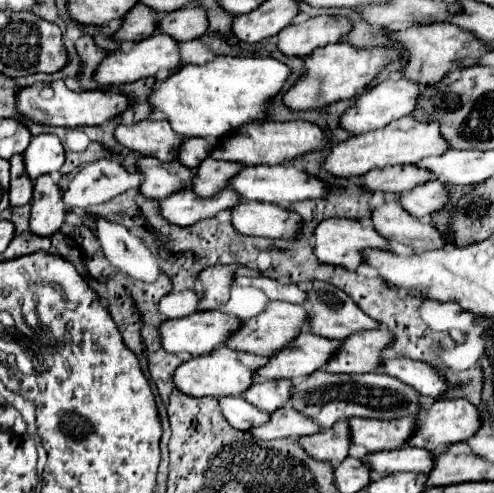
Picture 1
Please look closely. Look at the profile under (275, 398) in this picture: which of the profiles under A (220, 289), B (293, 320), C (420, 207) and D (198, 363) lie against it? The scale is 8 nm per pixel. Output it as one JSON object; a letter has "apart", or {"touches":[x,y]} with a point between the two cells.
{"A":"apart","B":"apart","C":"apart","D":{"touches":[247,388]}}

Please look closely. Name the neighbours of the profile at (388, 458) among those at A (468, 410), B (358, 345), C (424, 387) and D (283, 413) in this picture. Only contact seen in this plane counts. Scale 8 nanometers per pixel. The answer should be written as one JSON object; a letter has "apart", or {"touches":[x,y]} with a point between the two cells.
{"A":{"touches":[420,448]},"B":"apart","C":"apart","D":"apart"}

